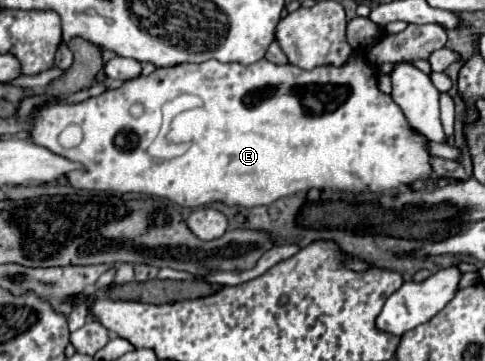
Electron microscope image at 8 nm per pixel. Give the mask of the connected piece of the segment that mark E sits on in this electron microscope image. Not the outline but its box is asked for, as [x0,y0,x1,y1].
[29,50,431,208]

